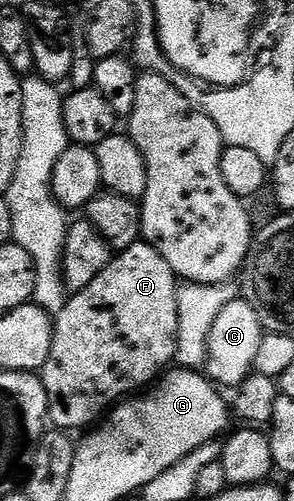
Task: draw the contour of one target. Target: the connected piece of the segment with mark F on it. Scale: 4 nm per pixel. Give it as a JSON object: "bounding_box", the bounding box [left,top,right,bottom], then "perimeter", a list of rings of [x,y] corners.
{"bounding_box":[40,241,179,433],"perimeter":[[[140,241],[127,251],[117,252],[104,273],[95,277],[92,285],[73,292],[67,298],[64,309],[54,319],[52,349],[40,372],[48,397],[48,419],[55,428],[67,433],[73,432],[73,427],[89,428],[123,397],[149,388],[175,362],[179,286],[179,280],[172,273],[168,261],[164,261],[156,249]]]}

